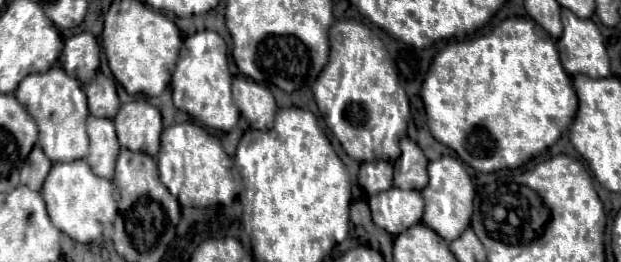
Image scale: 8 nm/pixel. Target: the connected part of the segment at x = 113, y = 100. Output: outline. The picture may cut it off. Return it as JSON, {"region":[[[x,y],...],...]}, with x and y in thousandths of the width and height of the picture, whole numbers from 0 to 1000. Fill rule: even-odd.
{"region":[[[156,279],[147,317],[137,332],[137,363],[143,378],[143,431],[153,447],[172,447],[182,454],[192,424],[192,370],[185,340],[185,309],[169,294],[166,279]]]}

